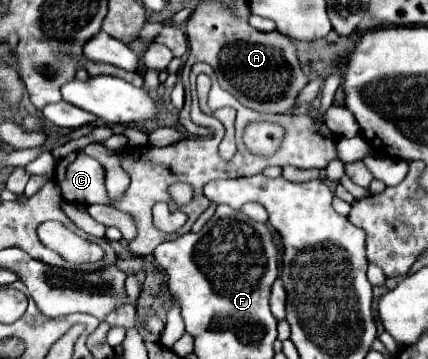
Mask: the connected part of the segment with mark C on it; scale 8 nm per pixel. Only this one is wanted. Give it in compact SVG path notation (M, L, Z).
M71 152L61 158L55 166L55 178L61 188L61 196L69 202L109 204L103 166L83 152Z

